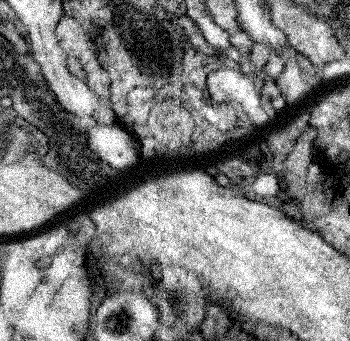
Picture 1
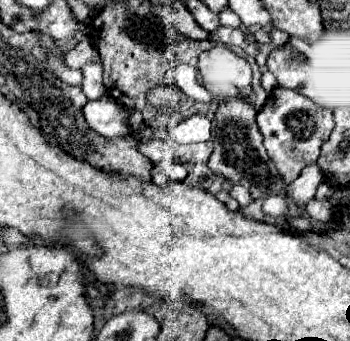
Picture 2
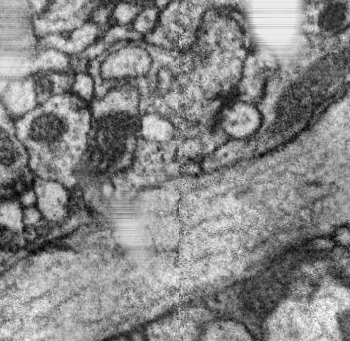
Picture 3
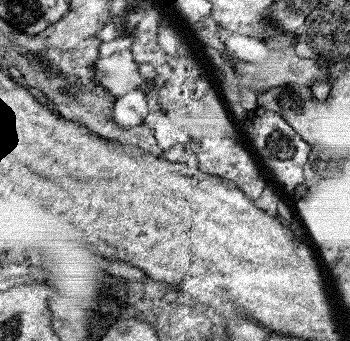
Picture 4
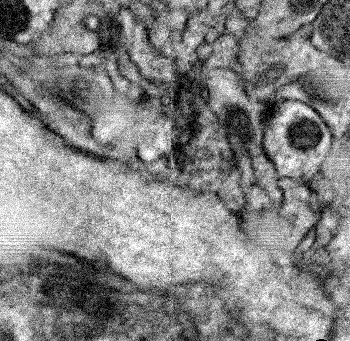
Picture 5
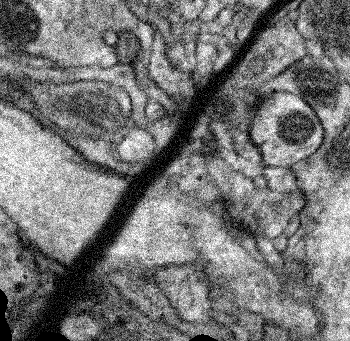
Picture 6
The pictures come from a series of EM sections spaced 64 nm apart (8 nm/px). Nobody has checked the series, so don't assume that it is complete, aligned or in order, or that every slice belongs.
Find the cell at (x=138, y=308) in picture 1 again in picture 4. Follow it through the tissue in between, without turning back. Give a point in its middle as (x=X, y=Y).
(x=131, y=339)

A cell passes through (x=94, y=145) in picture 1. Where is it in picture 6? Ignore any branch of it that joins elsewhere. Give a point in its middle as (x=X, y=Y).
(x=139, y=145)

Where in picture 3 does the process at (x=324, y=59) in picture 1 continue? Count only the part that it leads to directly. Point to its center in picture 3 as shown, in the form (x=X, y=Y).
(x=73, y=2)

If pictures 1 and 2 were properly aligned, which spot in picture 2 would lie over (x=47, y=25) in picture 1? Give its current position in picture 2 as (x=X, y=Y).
(x=40, y=7)

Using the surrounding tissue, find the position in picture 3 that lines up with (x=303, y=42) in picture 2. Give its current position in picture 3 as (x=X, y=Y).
(x=46, y=42)

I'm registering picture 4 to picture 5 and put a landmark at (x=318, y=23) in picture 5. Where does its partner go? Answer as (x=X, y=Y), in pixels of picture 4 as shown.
(x=306, y=30)

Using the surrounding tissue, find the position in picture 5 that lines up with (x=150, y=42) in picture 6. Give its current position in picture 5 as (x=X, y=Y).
(x=132, y=27)

